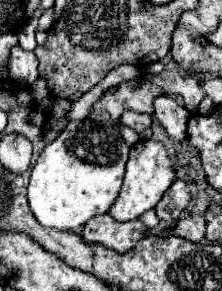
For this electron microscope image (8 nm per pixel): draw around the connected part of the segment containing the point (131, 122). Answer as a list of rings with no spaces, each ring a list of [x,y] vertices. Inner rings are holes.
[[[125,110],[123,116],[121,116],[121,122],[129,128],[133,128],[135,132],[143,132],[145,128],[151,126],[153,118],[149,114],[139,114],[139,112],[133,112],[133,110]]]

